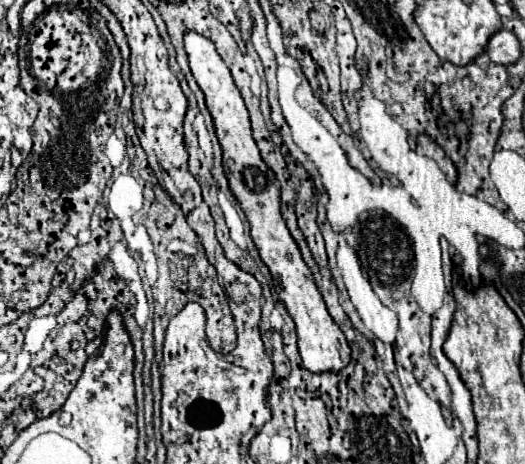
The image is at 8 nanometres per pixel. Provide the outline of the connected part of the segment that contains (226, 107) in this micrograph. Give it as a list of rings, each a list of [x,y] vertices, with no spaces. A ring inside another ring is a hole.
[[[190,30],[184,34],[184,50],[190,62],[190,70],[204,92],[206,106],[212,114],[214,130],[218,136],[218,144],[222,148],[222,166],[224,174],[228,178],[230,190],[236,196],[240,208],[244,210],[250,228],[252,228],[252,240],[260,252],[262,262],[268,266],[274,282],[274,290],[278,298],[284,302],[288,314],[292,316],[296,324],[298,334],[298,350],[302,356],[302,362],[312,372],[332,372],[340,370],[350,362],[350,346],[346,342],[346,336],[338,328],[338,324],[330,318],[326,304],[314,284],[310,268],[304,264],[300,250],[290,236],[286,222],[280,214],[280,184],[274,176],[274,172],[264,164],[260,158],[258,146],[252,138],[250,130],[250,118],[248,110],[244,106],[244,100],[232,80],[232,74],[220,54],[216,52],[214,44],[204,38],[202,34]]]

